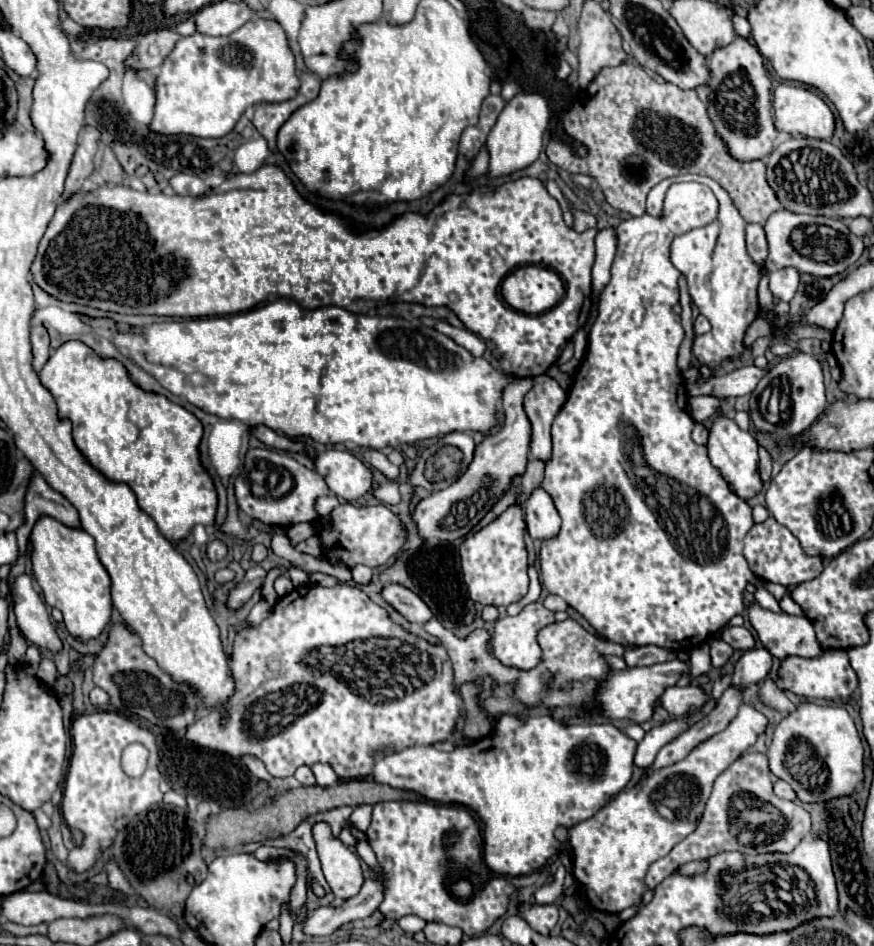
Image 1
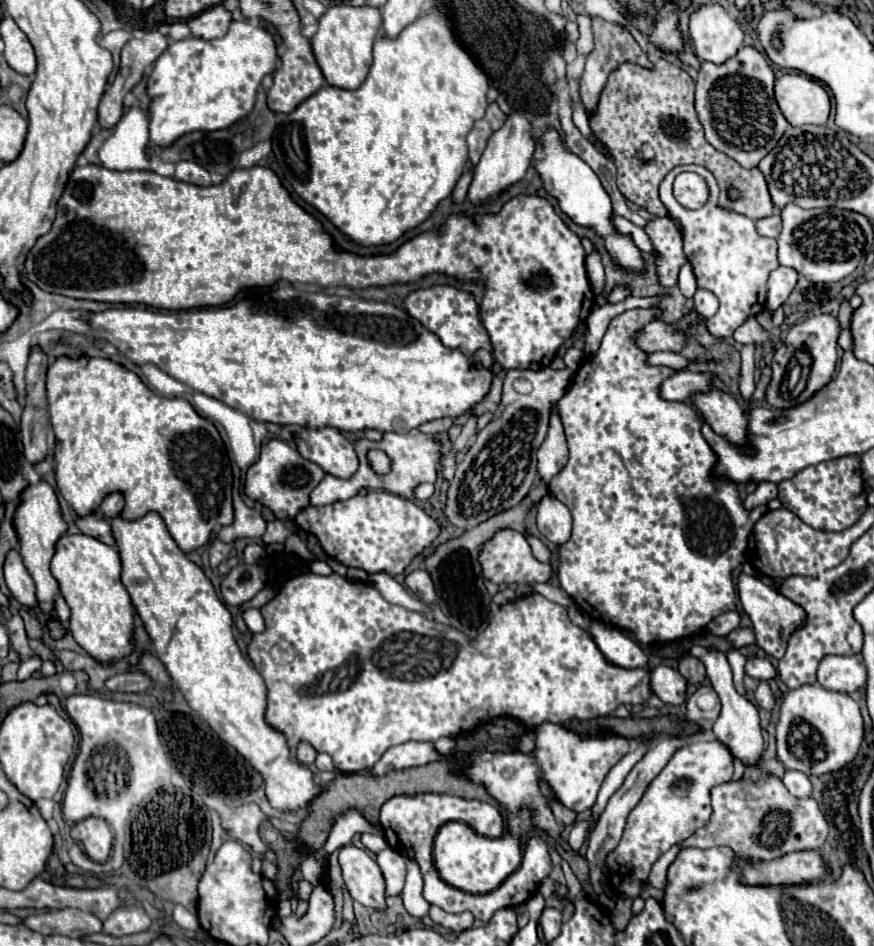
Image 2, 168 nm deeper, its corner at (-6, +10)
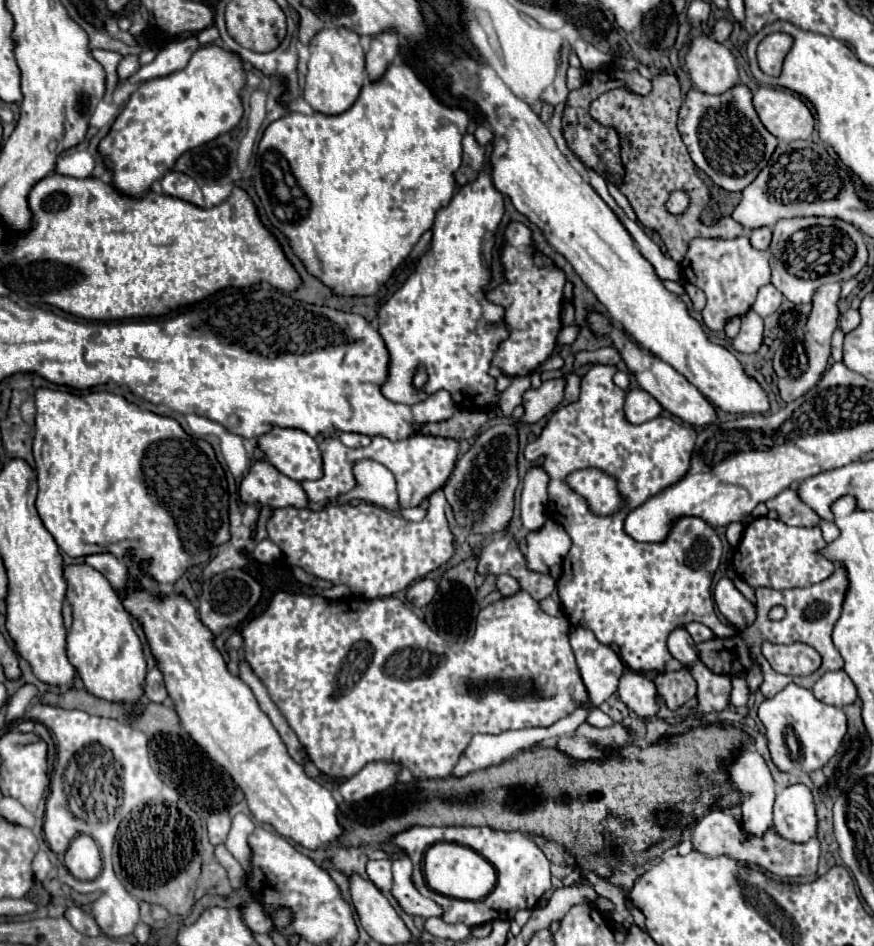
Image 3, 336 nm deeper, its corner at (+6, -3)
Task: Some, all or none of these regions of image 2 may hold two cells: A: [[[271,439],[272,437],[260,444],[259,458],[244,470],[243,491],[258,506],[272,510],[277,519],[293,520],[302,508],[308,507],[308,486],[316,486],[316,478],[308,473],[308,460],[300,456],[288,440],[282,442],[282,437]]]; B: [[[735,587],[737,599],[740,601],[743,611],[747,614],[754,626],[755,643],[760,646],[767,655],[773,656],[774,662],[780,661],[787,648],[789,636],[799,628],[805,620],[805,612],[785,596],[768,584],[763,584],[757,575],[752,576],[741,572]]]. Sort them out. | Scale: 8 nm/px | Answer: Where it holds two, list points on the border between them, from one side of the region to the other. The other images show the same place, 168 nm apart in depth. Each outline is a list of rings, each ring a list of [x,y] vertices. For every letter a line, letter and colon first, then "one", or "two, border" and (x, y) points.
A: one
B: one

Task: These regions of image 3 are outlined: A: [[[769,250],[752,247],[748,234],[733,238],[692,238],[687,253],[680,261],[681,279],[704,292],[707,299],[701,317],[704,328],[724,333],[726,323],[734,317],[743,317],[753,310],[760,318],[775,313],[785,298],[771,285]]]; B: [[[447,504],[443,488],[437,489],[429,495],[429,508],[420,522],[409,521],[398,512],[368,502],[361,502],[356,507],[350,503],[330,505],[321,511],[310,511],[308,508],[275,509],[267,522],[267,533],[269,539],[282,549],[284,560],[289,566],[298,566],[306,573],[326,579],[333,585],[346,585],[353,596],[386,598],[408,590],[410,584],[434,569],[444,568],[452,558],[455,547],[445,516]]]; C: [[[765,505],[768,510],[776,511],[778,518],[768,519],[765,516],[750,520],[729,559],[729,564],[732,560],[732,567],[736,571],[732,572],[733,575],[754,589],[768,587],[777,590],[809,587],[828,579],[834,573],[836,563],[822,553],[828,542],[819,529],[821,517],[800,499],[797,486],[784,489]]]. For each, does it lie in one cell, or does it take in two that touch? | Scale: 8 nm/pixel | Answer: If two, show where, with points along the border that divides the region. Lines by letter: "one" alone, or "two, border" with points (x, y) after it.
A: two, border (770, 283), (764, 284), (757, 291), (754, 302), (750, 307), (751, 309)
B: one
C: two, border (777, 519), (793, 526), (818, 527)

